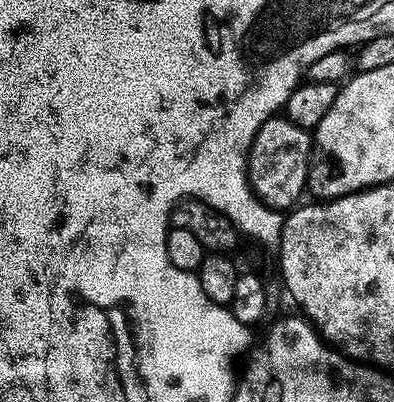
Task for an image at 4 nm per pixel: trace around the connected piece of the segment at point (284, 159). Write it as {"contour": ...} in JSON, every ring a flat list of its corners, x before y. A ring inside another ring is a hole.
{"contour":[[279,114,265,121,261,130,257,130,247,156,247,177,255,195,259,197,259,203,266,204,268,209,294,209,308,191,307,175,311,169,312,151,313,136,308,129,297,126]]}

